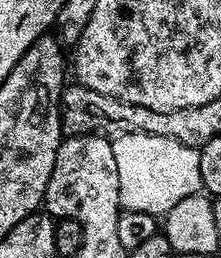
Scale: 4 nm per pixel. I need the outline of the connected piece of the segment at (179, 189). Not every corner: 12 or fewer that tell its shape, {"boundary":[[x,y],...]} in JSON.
{"boundary":[[112,140],[123,210],[160,218],[201,191],[199,151]]}

